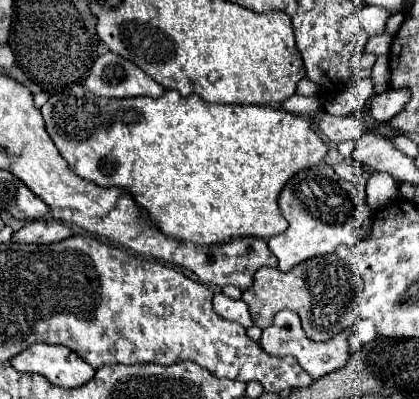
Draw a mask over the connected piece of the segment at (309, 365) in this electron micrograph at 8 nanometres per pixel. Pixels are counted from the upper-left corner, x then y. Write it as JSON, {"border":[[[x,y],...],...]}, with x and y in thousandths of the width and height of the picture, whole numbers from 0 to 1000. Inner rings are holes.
{"border":[[[678,774],[678,779],[663,779],[654,794],[654,810],[625,830],[621,865],[644,890],[702,890],[711,900],[711,910],[726,920],[726,930],[735,930],[735,940],[745,950],[759,950],[759,945],[826,915],[826,905],[831,905],[831,845],[840,835],[845,835],[845,825],[826,825],[778,860],[754,860],[721,835],[721,815],[716,815],[711,789]]]}

